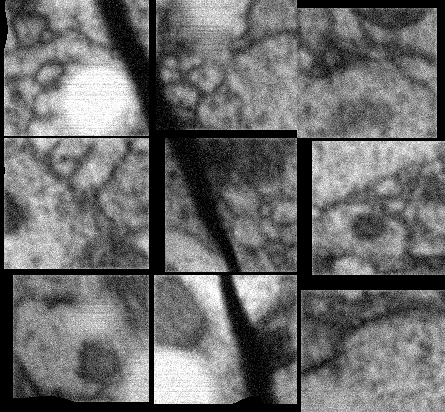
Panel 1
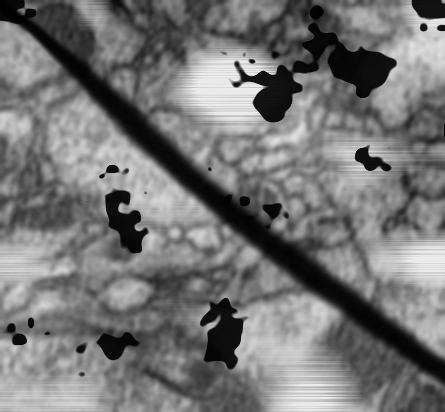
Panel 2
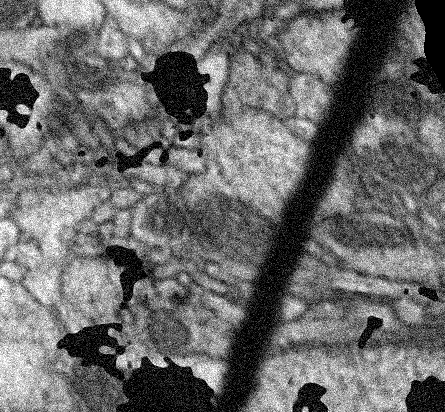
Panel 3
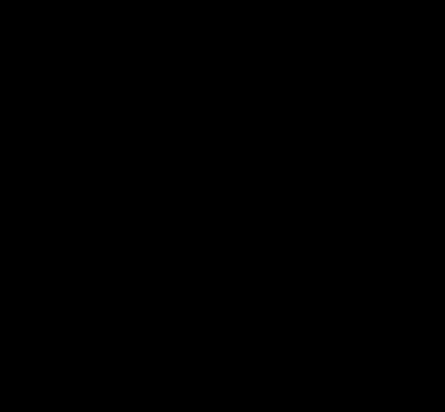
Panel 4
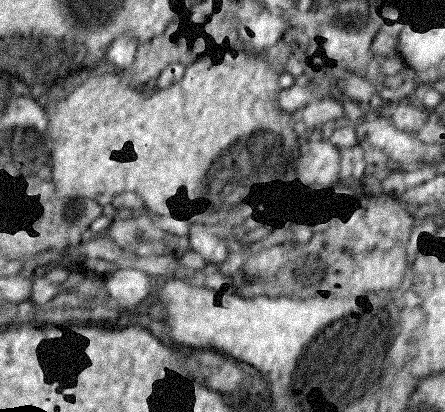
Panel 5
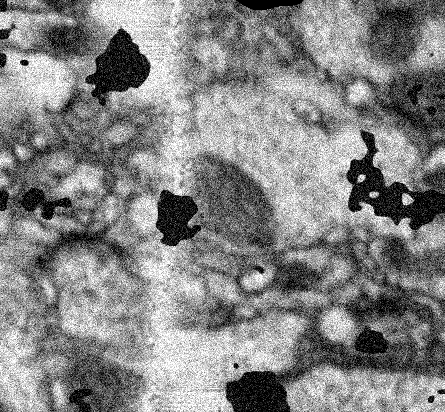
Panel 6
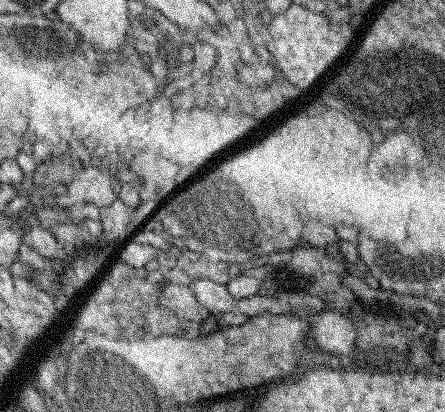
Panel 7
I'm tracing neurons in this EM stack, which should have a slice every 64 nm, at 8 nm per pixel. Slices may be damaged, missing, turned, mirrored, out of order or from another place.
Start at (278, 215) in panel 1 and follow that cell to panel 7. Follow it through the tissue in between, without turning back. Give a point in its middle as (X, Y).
(242, 287)

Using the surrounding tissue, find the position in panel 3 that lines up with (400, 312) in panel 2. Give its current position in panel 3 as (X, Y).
(35, 333)

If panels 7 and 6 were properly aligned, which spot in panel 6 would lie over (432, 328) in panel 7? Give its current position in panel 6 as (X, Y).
(435, 327)

